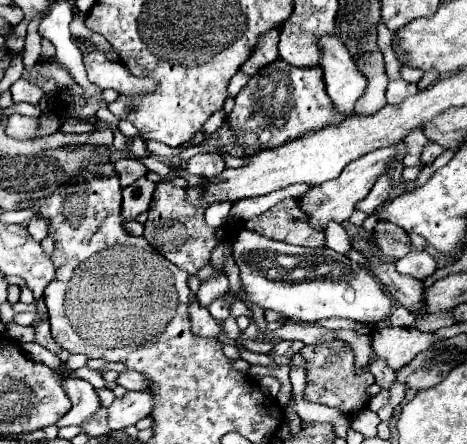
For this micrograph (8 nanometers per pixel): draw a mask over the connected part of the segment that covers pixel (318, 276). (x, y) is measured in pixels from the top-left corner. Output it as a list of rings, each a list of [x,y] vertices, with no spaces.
[[[238,228],[232,234],[232,250],[248,300],[262,304],[264,310],[278,310],[288,318],[304,322],[348,318],[364,324],[380,322],[392,312],[392,298],[382,290],[370,270],[330,248],[292,246]]]

